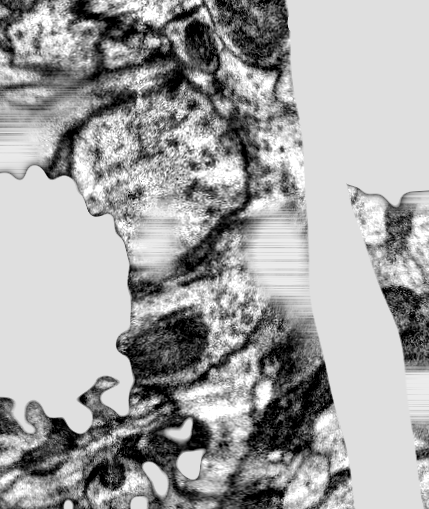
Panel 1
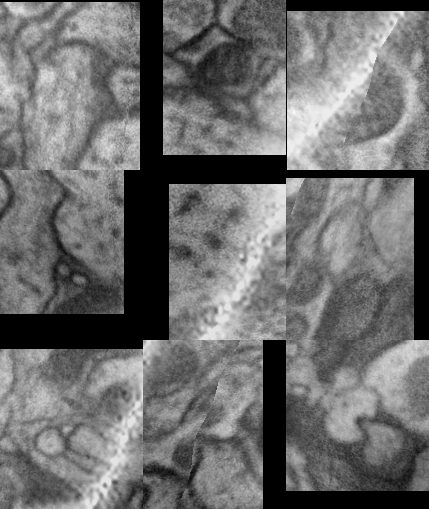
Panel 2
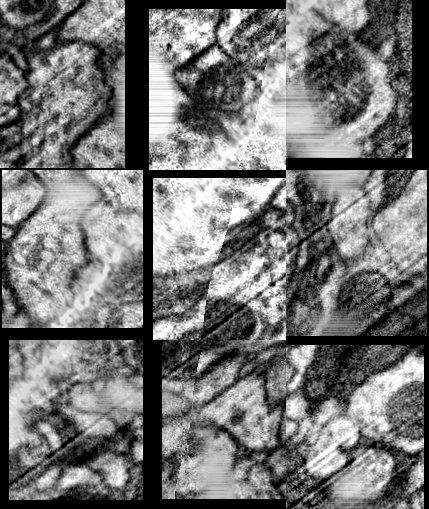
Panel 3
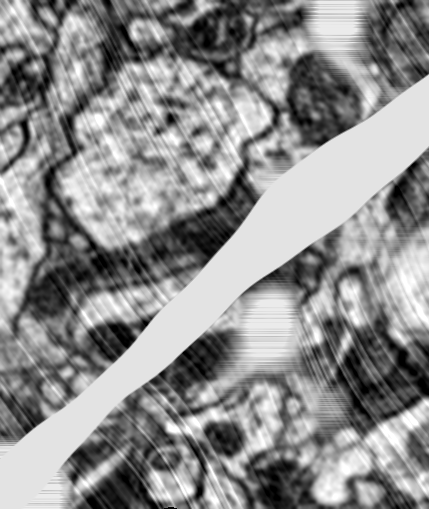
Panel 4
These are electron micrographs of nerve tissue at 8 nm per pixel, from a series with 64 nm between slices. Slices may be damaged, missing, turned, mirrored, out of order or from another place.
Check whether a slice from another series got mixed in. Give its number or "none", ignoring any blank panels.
none

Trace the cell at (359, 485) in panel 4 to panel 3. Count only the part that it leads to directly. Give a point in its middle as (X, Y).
(371, 470)

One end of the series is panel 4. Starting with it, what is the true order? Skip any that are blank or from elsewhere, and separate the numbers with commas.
4, 2, 3, 1

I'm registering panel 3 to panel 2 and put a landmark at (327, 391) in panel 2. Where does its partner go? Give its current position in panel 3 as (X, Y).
(314, 421)

